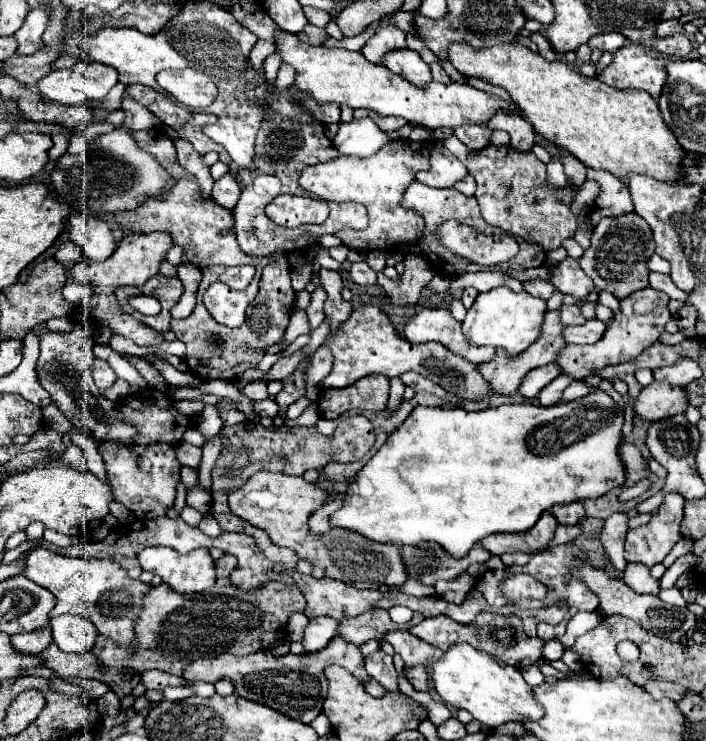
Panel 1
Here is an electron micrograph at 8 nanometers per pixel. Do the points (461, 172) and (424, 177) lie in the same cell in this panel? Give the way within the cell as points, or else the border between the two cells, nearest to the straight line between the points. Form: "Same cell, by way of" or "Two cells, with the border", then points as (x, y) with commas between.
Same cell, by way of (442, 179)

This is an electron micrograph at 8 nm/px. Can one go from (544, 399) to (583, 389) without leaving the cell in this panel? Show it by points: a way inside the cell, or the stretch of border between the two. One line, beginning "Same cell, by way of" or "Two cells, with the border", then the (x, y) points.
Two cells, with the border (559, 403), (562, 393), (565, 391), (565, 388), (567, 388), (567, 386), (569, 386), (569, 384), (572, 382), (572, 379)

